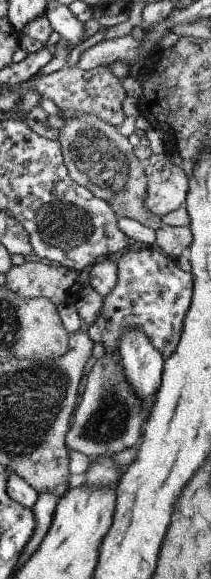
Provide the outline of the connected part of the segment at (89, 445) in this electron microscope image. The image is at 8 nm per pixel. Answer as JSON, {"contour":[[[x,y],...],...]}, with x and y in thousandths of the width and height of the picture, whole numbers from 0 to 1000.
{"contour":[[[502,608],[455,620],[417,646],[379,696],[346,708],[341,734],[308,750],[322,775],[370,779],[422,791],[540,786],[578,775],[645,772],[664,763],[692,718],[659,701],[611,663],[583,651],[559,618]]]}

